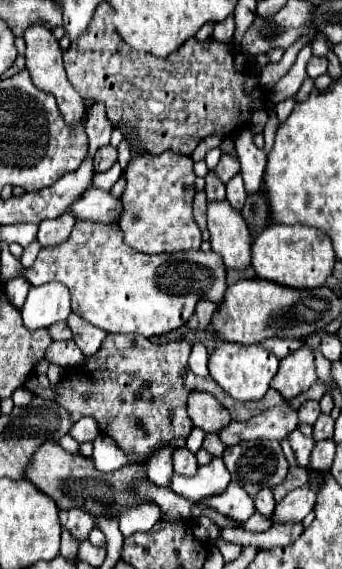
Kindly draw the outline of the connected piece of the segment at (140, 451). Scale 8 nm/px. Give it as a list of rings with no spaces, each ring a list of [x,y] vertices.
[[[108,334],[102,350],[96,356],[86,358],[86,362],[64,376],[64,388],[56,400],[72,414],[72,422],[82,416],[92,416],[100,424],[100,432],[110,436],[118,448],[126,454],[144,456],[150,460],[170,440],[190,434],[190,416],[186,412],[186,398],[194,390],[204,390],[216,396],[224,408],[228,408],[232,420],[248,420],[268,408],[282,406],[286,400],[278,390],[268,390],[264,402],[244,404],[228,398],[212,378],[198,378],[188,370],[188,342],[168,342],[154,344],[148,338],[136,334]]]

